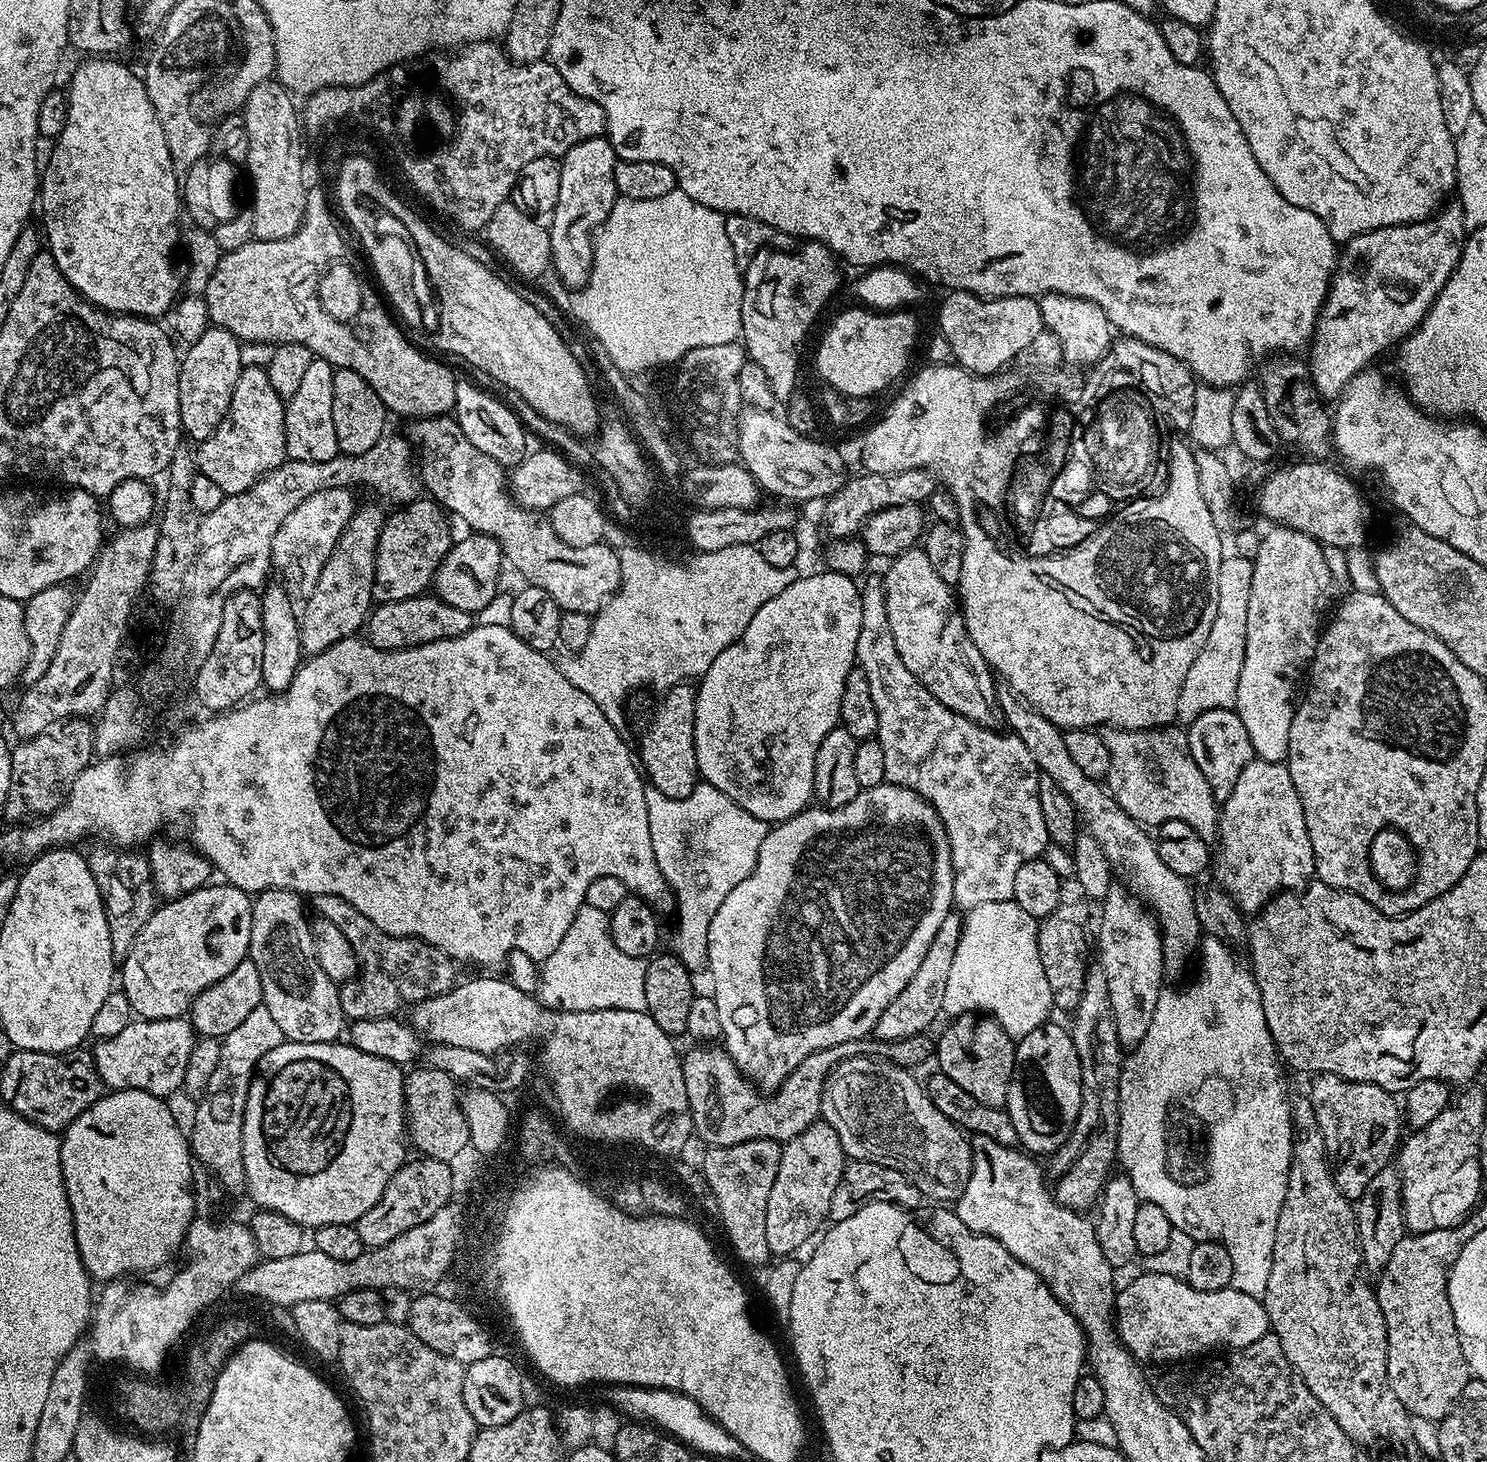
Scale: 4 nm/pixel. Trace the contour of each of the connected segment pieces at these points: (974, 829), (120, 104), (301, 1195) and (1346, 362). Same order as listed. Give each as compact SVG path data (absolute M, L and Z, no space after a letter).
M879 575L870 577L865 584L862 584L860 588L860 601L862 602L862 630L858 630L856 664L864 671L866 678L870 682L870 695L873 696L874 706L878 710L878 730L876 731L876 736L880 741L882 754L886 761L885 781L902 786L906 790L914 790L914 794L918 794L926 802L930 802L930 806L934 806L934 810L946 830L946 838L950 842L953 875L952 902L957 909L967 910L974 906L982 906L986 902L1002 902L1003 900L1012 899L1014 894L1014 877L1018 875L1018 866L1022 866L1031 860L1041 859L1044 855L1044 848L1050 843L1048 831L1046 830L1046 821L1042 819L1042 802L1038 802L1038 782L1042 775L1040 769L1036 767L1034 758L1030 758L1030 750L1026 750L1025 744L1022 743L1022 738L1011 734L1003 736L1003 731L983 728L980 724L970 722L970 718L966 718L962 714L942 706L942 702L938 702L938 698L934 698L934 694L930 694L930 690L926 690L926 686L922 686L922 682L918 682L918 678L914 678L914 674L910 674L910 670L906 670L906 662L902 662L902 658L894 646L894 634L890 634L890 618L886 618L886 594L884 593L884 585Z
M88 58L85 64L80 64L76 68L76 73L72 76L72 81L66 87L66 95L68 98L68 121L64 124L64 129L60 136L55 137L54 144L56 149L52 152L52 157L48 160L48 165L43 165L42 175L40 178L40 187L38 189L38 212L44 215L44 228L42 227L42 236L46 241L47 251L51 252L54 262L58 266L58 270L62 270L62 274L66 278L66 282L70 282L70 286L75 290L79 296L89 300L96 308L101 308L103 312L114 312L121 316L146 316L149 318L160 318L164 311L166 313L176 304L178 300L178 293L176 294L176 268L172 265L172 251L176 248L176 215L180 212L180 184L178 181L178 174L172 165L170 158L170 150L166 146L166 134L162 134L162 122L158 122L158 114L154 114L154 106L150 102L150 94L146 94L146 86L143 79L139 75L136 76L124 64L119 64L118 61L112 60L116 58Z
M285 1042L274 1046L258 1062L256 1074L252 1077L250 1094L246 1098L246 1110L242 1122L242 1166L244 1167L244 1188L257 1209L277 1212L290 1222L300 1225L305 1230L315 1230L331 1224L355 1224L378 1198L382 1190L394 1178L394 1174L406 1162L406 1113L404 1110L404 1077L401 1065L374 1054L362 1054L350 1042L333 1042L330 1044L303 1044L302 1042Z
M1452 202L1449 208L1441 207L1425 220L1370 230L1343 241L1336 258L1336 271L1332 273L1328 295L1320 305L1316 329L1312 331L1310 347L1306 352L1308 374L1321 397L1339 397L1357 372L1367 369L1371 365L1368 363L1379 352L1386 351L1392 343L1393 347L1409 333L1416 331L1438 298L1442 286L1446 286L1450 274L1458 266L1465 239L1464 215L1459 203Z

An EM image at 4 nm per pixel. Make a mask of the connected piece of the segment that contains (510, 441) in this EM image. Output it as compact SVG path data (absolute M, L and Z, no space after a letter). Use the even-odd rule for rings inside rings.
M464 378L457 379L456 382L456 406L454 409L454 418L470 438L473 446L478 446L482 454L494 458L505 470L511 470L524 461L524 457L530 451L528 445L529 437L526 435L526 429L521 424L521 420L515 411L507 408L500 400L495 400L488 392L483 392L480 388L475 388L470 381ZM525 436L525 437L524 437Z

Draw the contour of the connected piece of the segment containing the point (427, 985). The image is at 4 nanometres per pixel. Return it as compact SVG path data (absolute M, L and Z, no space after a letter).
M334 894L315 897L314 904L323 919L334 922L334 926L338 926L342 934L346 934L359 965L358 975L339 985L342 1010L349 1021L395 1017L400 1014L396 1012L403 1008L405 1011L431 996L446 994L457 983L457 965L452 957L424 940L415 940L409 936L391 936L378 930L378 926L374 926L374 922L370 922L366 914L354 910L350 902Z

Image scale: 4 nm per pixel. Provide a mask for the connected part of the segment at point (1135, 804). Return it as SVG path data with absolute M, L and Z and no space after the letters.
M1108 726L1103 729L1102 735L1106 750L1110 750L1110 774L1106 788L1123 812L1130 814L1137 824L1152 830L1171 820L1184 822L1209 846L1217 843L1220 808L1210 784L1206 782L1206 774L1198 770L1198 762L1194 762L1190 754L1188 733L1183 727L1129 730Z

